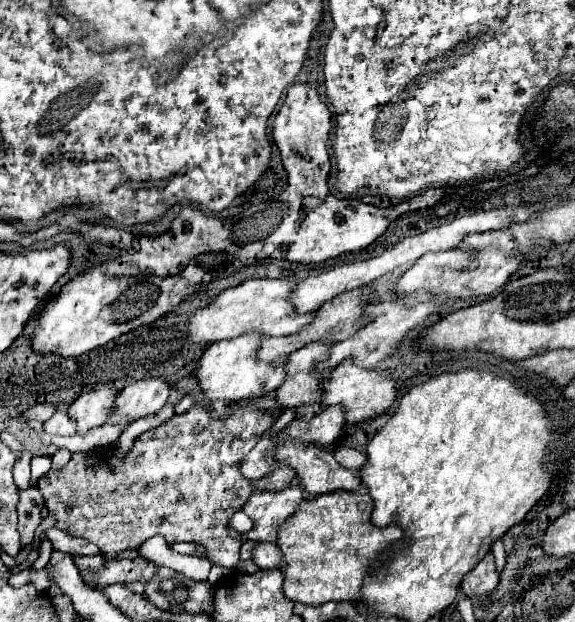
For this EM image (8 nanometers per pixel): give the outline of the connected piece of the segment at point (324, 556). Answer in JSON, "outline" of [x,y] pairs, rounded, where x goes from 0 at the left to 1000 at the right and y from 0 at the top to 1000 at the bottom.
{"outline":[[[581,789],[570,796],[553,796],[539,805],[529,805],[508,831],[497,834],[490,850],[483,854],[480,876],[494,889],[494,957],[504,966],[522,966],[532,973],[560,973],[570,966],[626,966],[630,941],[640,928],[647,908],[657,895],[678,886],[692,870],[703,870],[703,850],[696,844],[654,847],[643,838],[647,825],[647,799],[640,793],[609,793],[609,789]]]}

